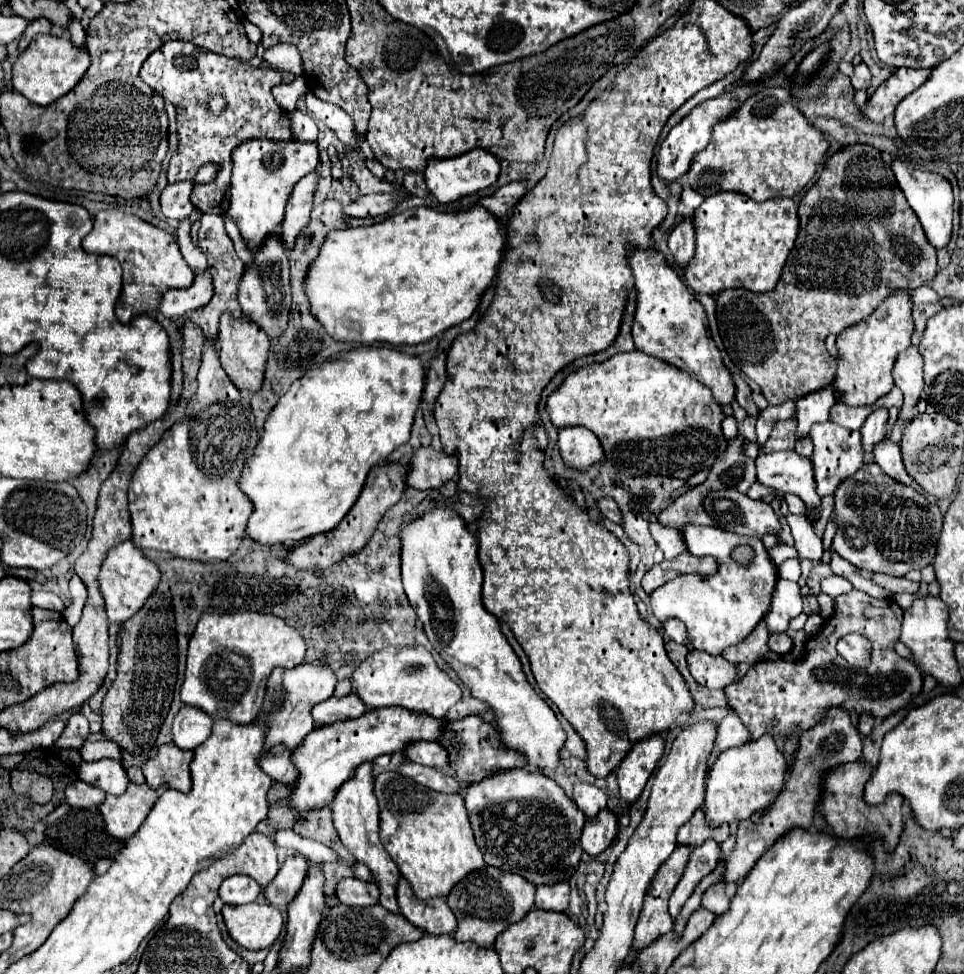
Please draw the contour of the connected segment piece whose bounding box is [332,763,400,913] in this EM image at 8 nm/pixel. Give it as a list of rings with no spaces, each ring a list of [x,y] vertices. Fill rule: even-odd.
[[[362,763],[356,769],[356,775],[340,787],[340,791],[336,793],[336,799],[332,803],[332,817],[334,817],[334,827],[340,835],[342,845],[356,857],[356,861],[364,863],[370,869],[372,881],[380,887],[380,905],[392,913],[400,913],[398,901],[396,901],[396,885],[400,879],[400,871],[378,839],[378,821],[380,819],[378,819],[378,801],[374,795],[372,763]]]

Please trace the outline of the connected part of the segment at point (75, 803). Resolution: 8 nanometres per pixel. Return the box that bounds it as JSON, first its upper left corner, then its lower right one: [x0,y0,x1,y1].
[64,781,106,809]

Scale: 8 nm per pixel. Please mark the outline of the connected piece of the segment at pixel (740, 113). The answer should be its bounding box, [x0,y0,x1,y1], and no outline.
[686,87,828,203]

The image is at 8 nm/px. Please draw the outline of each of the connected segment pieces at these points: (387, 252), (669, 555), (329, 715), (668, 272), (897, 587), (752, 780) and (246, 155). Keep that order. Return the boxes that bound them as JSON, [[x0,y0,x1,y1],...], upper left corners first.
[[304,205,508,343],[650,523,686,559],[312,695,366,725],[628,249,734,405],[872,573,918,593],[706,733,786,827],[228,139,318,253]]

